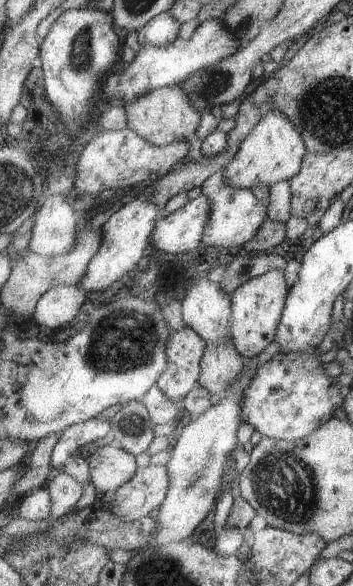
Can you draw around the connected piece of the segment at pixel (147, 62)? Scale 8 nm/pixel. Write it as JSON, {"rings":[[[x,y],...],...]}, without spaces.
{"rings":[[[206,20],[195,29],[191,38],[177,37],[171,44],[162,47],[151,45],[142,47],[123,71],[107,75],[107,78],[102,82],[102,93],[108,101],[121,100],[123,106],[127,108],[130,102],[155,89],[179,85],[193,73],[208,69],[221,62],[224,58],[231,56],[239,45],[241,42],[226,26],[224,20]]]}

